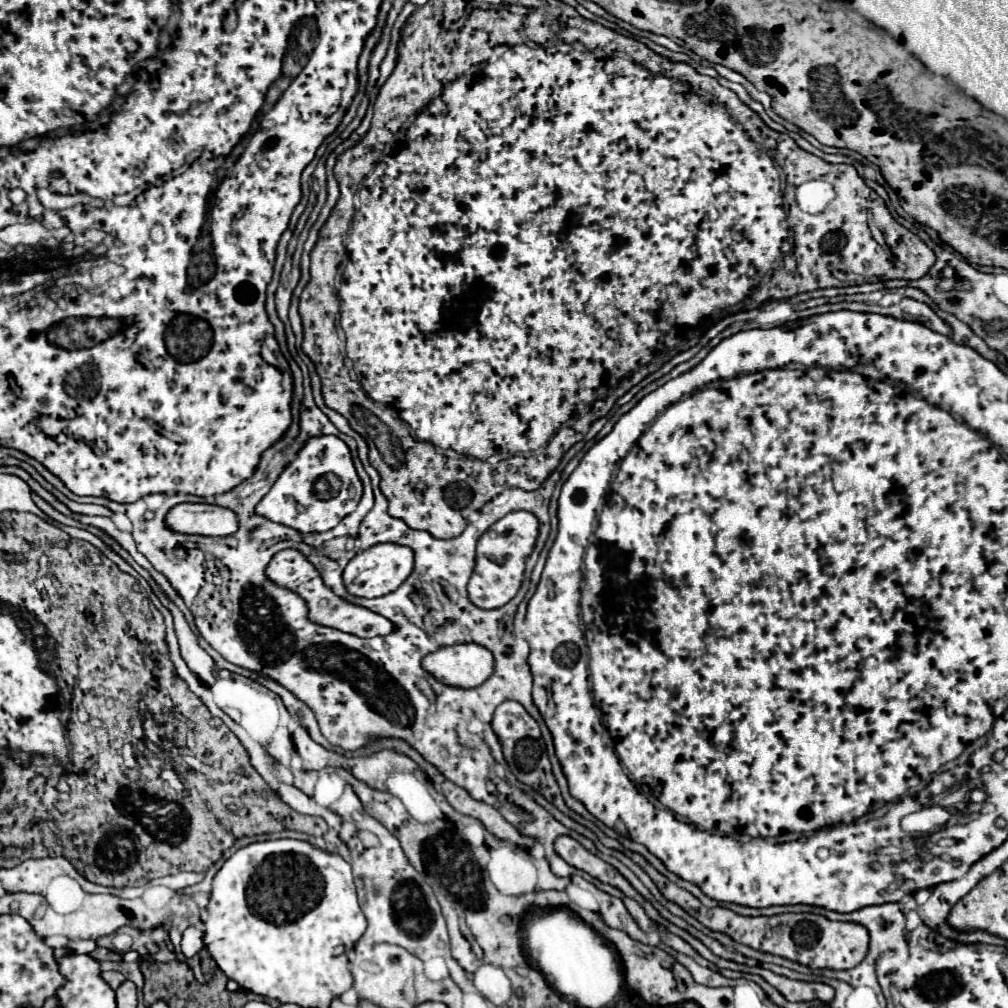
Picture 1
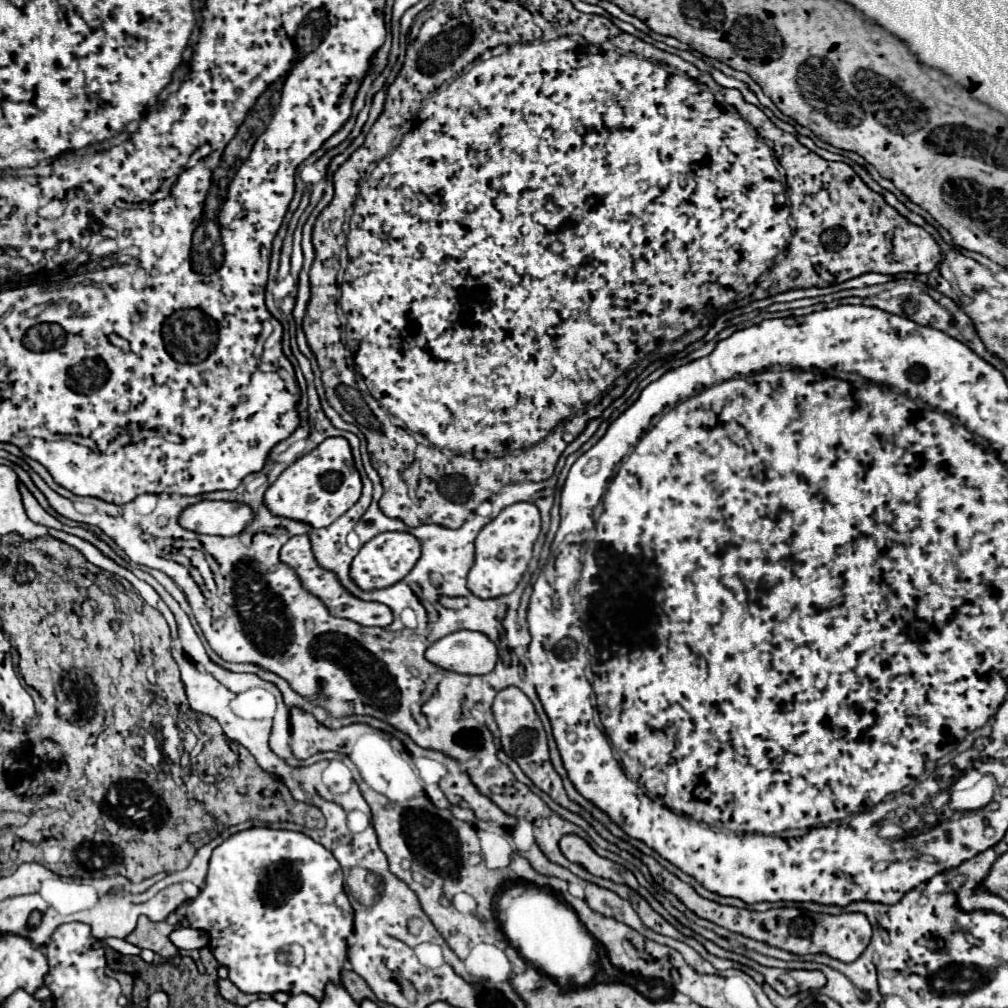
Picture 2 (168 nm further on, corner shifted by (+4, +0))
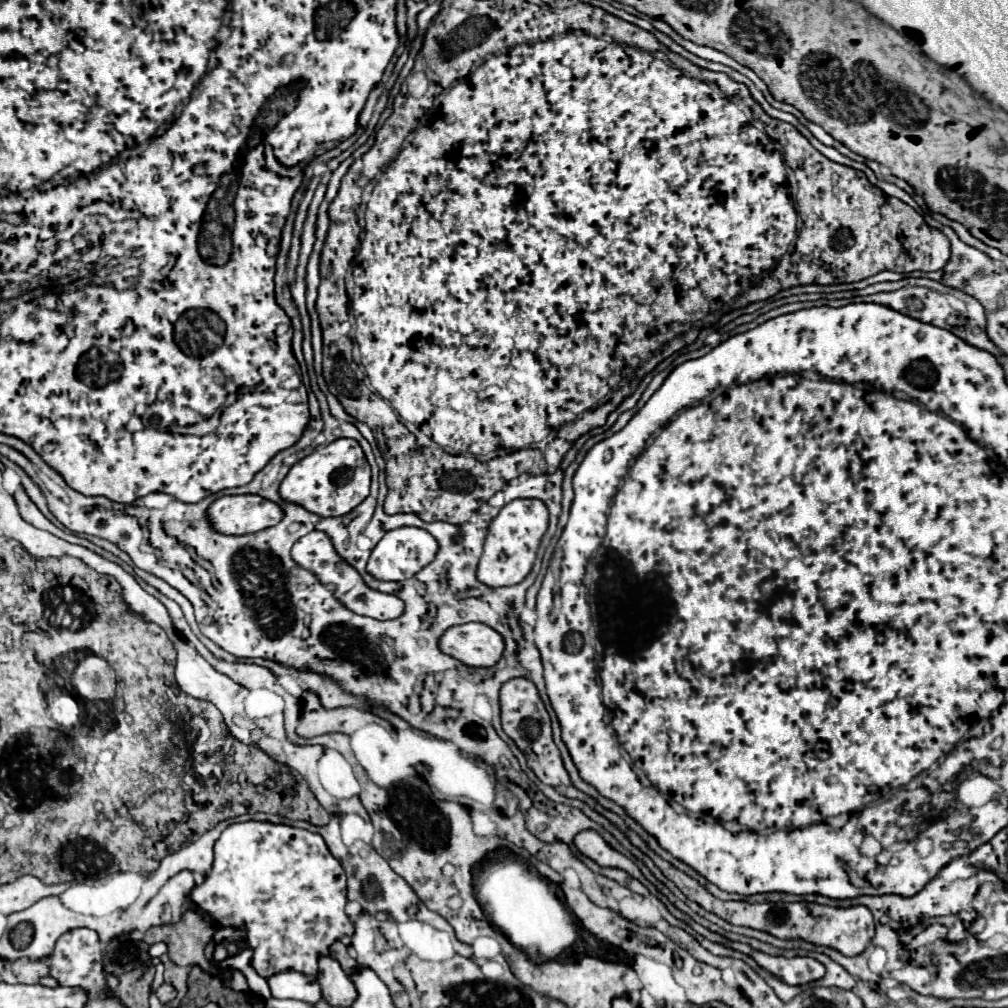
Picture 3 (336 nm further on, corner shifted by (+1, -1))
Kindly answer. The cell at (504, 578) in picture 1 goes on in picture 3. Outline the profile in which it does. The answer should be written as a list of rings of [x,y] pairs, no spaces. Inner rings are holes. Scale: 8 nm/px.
[[[526,498],[526,500],[512,500],[510,504],[506,504],[490,524],[484,542],[484,552],[480,556],[480,564],[476,570],[476,578],[490,588],[520,584],[532,570],[536,550],[540,546],[546,528],[548,528],[548,510],[544,502]]]

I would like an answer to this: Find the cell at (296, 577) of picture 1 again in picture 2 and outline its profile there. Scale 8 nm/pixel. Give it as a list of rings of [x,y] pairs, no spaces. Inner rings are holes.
[[[309,535],[291,537],[291,539],[283,545],[283,549],[281,549],[281,561],[287,563],[289,567],[293,567],[293,569],[297,571],[303,587],[305,587],[309,593],[317,595],[317,597],[327,605],[327,609],[329,609],[331,615],[343,617],[343,619],[351,619],[351,621],[361,623],[361,625],[365,625],[365,627],[387,627],[387,625],[391,625],[391,621],[393,621],[393,611],[391,611],[387,605],[375,603],[375,601],[361,601],[361,599],[357,599],[355,595],[351,595],[351,593],[339,583],[339,579],[337,579],[337,575],[335,575],[333,571],[327,571],[327,569],[319,567],[317,559],[315,559],[315,555],[313,555],[313,551],[311,551]]]

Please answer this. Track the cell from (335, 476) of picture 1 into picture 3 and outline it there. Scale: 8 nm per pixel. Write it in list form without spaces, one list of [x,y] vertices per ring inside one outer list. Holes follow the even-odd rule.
[[[338,438],[330,444],[318,446],[310,456],[302,458],[290,468],[280,484],[280,496],[286,502],[298,504],[322,518],[344,516],[354,510],[370,492],[370,466],[356,440]]]

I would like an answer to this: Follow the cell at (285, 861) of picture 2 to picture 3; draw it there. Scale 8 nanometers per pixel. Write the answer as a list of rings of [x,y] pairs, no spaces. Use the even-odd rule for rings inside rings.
[[[240,822],[240,824],[232,824],[228,826],[222,836],[218,838],[216,846],[214,846],[214,866],[210,870],[210,874],[204,878],[204,882],[200,886],[196,886],[190,894],[192,902],[204,910],[216,928],[222,928],[222,926],[232,926],[236,930],[242,930],[246,934],[244,940],[238,942],[238,952],[242,950],[252,950],[252,968],[262,976],[262,978],[270,978],[274,974],[280,974],[280,972],[302,972],[306,976],[318,976],[318,958],[322,956],[328,956],[330,954],[330,946],[338,940],[342,940],[344,936],[352,936],[354,934],[354,924],[350,922],[350,918],[346,916],[344,908],[346,908],[346,874],[340,866],[340,862],[330,854],[326,842],[322,840],[322,836],[318,834],[312,834],[308,830],[302,830],[302,828],[294,828],[294,826],[286,826],[286,824],[270,824],[270,822]]]

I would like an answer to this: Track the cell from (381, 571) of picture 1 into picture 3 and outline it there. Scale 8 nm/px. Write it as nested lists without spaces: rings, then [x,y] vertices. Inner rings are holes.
[[[396,528],[384,534],[384,538],[374,546],[366,570],[376,578],[376,580],[408,580],[412,578],[418,570],[422,570],[426,564],[430,564],[436,556],[438,544],[436,540],[420,528]]]

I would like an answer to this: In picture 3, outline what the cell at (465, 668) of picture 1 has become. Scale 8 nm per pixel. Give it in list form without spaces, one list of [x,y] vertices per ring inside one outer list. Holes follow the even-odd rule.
[[[468,622],[448,628],[442,634],[438,648],[470,668],[490,668],[502,658],[504,640],[486,624]]]

